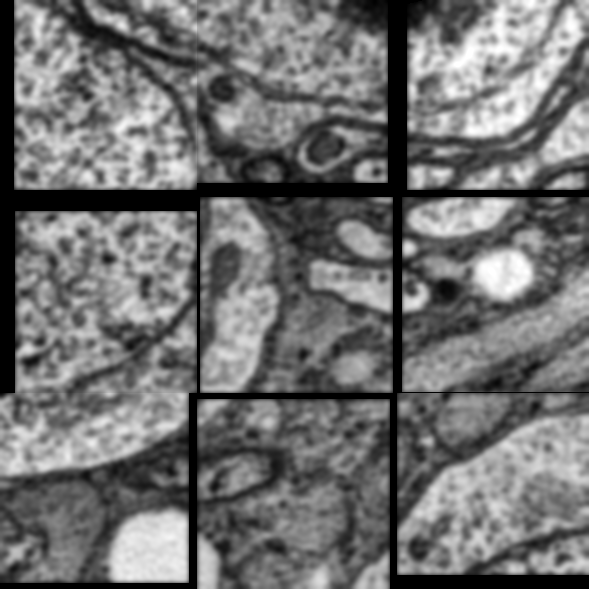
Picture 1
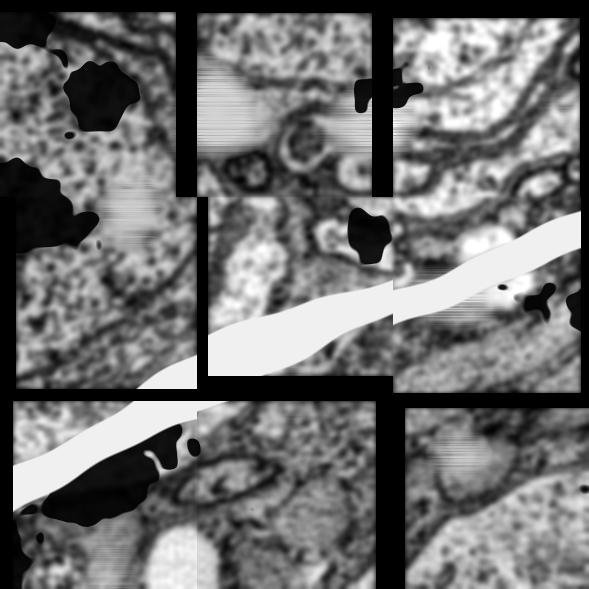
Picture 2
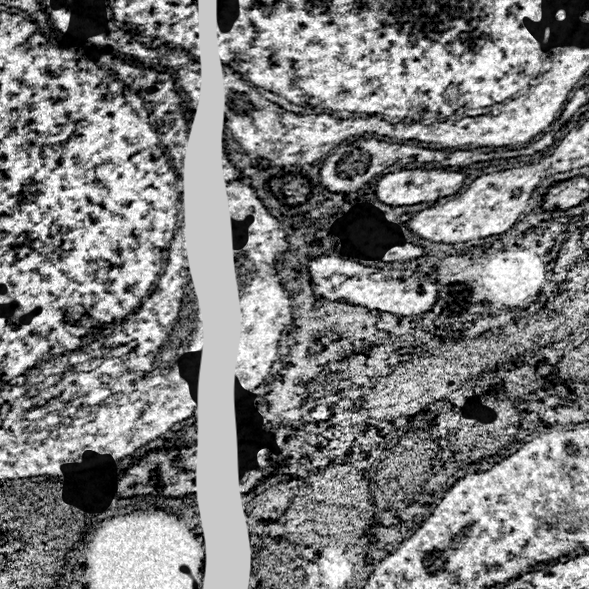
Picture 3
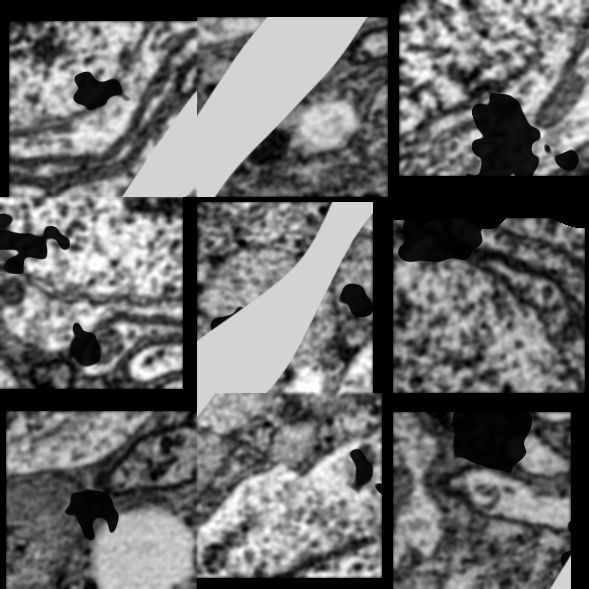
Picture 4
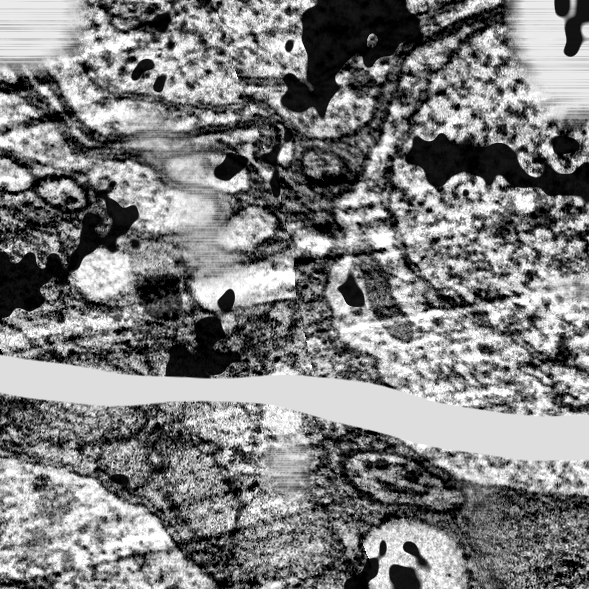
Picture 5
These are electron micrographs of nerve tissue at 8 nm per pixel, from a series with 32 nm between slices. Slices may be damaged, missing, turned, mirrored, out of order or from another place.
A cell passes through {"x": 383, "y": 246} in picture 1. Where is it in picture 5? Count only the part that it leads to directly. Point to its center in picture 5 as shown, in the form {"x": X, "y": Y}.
{"x": 251, "y": 227}

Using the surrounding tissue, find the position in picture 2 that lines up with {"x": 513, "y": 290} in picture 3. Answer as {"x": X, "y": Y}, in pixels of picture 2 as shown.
{"x": 503, "y": 294}

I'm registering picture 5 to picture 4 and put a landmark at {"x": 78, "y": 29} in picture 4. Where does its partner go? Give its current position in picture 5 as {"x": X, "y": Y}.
{"x": 124, "y": 10}

